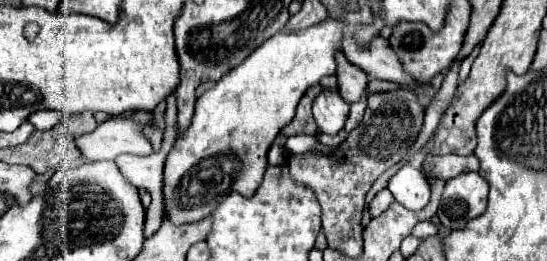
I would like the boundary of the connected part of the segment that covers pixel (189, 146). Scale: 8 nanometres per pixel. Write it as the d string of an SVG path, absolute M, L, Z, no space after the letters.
M328 17L322 23L302 31L290 31L282 27L278 35L256 47L238 67L230 69L196 101L192 125L174 143L164 165L166 211L178 207L178 189L182 177L204 157L234 153L240 161L234 191L248 197L260 187L268 167L266 153L282 127L292 121L300 97L308 87L318 85L322 77L336 75L336 53L342 49L344 29L346 25L342 19L334 17Z

